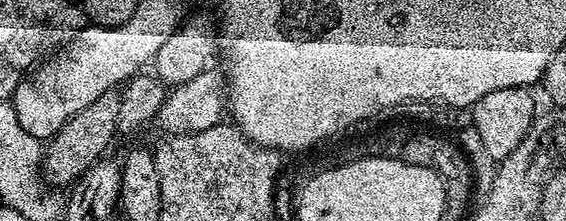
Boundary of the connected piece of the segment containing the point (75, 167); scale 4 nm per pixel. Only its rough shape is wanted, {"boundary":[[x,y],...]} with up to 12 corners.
{"boundary":[[118,90],[98,92],[46,140],[41,170],[70,188],[108,154]]}

